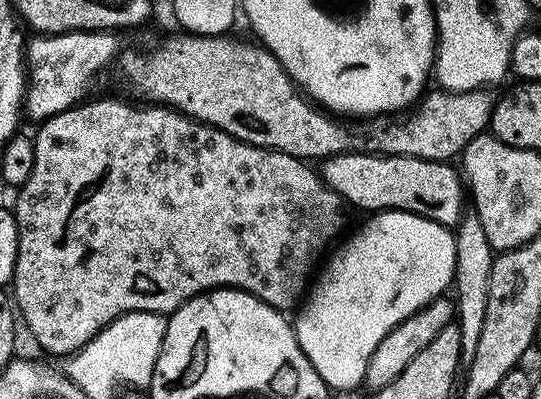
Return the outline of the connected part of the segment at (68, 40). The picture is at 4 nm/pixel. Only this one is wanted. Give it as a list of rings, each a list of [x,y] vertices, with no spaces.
[[[115,31],[103,32],[53,32],[36,34],[27,41],[24,50],[26,87],[22,112],[35,122],[54,118],[67,108],[81,103],[89,95],[92,83],[108,63],[117,59],[121,51],[120,40]]]

